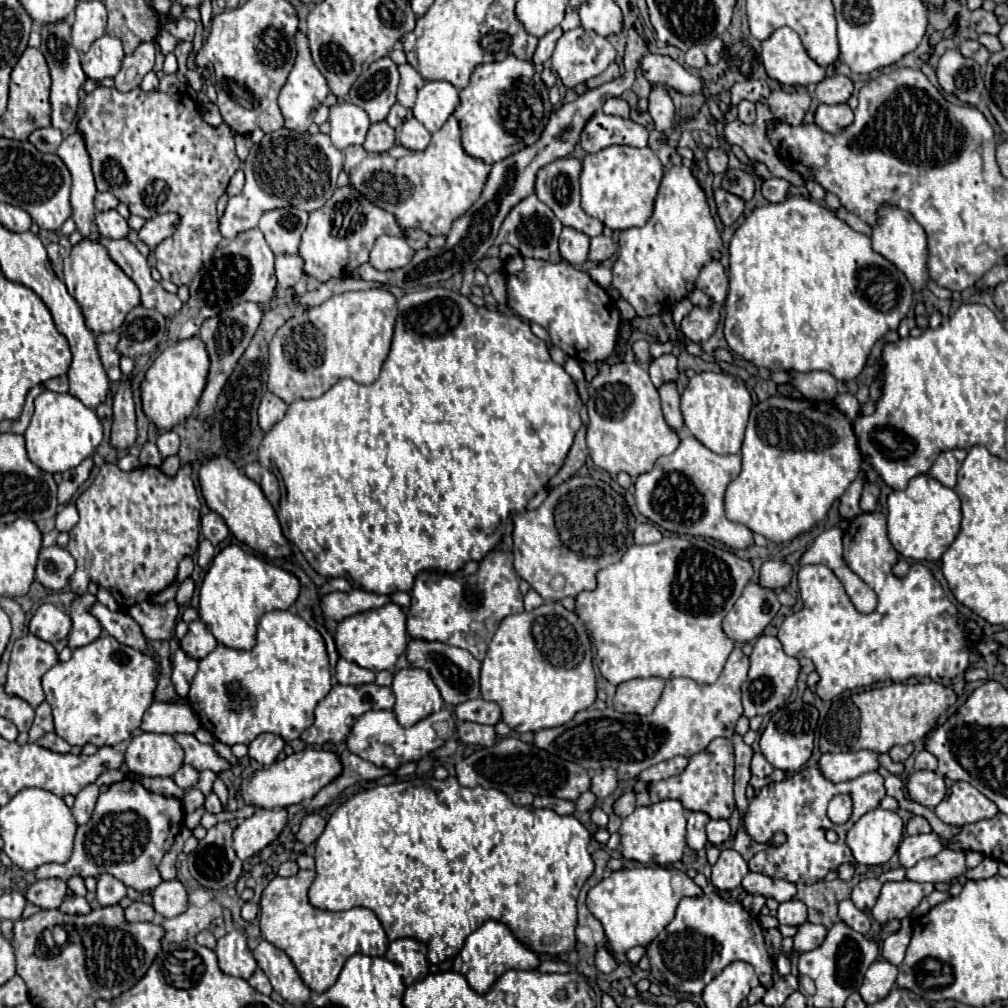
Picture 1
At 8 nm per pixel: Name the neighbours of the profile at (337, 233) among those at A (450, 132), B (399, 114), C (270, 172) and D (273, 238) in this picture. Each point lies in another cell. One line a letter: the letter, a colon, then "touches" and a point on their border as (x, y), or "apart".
A: touches (377, 206)
B: apart
C: touches (324, 202)
D: touches (302, 233)

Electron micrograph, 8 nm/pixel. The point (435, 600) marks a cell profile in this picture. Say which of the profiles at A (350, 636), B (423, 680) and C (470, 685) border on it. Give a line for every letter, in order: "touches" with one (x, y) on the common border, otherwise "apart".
A: touches (405, 625)
B: apart
C: touches (448, 645)

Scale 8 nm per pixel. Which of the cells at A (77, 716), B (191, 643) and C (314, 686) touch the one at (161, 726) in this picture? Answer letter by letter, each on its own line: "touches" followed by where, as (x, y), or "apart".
A: touches (144, 713)
B: apart
C: touches (195, 714)

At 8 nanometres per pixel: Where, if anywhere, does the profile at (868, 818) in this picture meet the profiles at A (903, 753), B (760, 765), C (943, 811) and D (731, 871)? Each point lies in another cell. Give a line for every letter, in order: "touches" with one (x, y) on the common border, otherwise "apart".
A: apart
B: apart
C: apart
D: apart

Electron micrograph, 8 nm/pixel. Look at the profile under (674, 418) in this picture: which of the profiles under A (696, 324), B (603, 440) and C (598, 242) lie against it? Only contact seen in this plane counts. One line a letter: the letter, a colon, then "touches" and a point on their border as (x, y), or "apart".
A: apart
B: touches (664, 416)
C: apart

